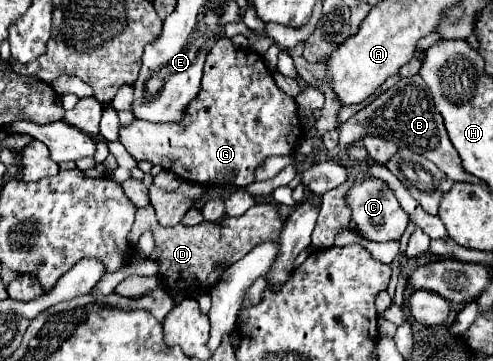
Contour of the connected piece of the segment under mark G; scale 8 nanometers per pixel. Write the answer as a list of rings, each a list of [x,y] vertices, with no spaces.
[[[223,37],[219,39],[213,49],[209,51],[207,55],[207,61],[205,61],[205,73],[203,73],[203,83],[201,83],[201,91],[197,93],[197,97],[187,105],[185,109],[185,115],[181,121],[175,121],[175,123],[147,123],[143,119],[135,119],[129,127],[121,127],[121,135],[119,135],[119,141],[125,145],[125,149],[137,159],[137,161],[149,161],[153,165],[161,165],[163,169],[175,173],[177,177],[185,179],[185,181],[195,181],[195,183],[223,183],[227,181],[229,185],[237,185],[237,187],[243,187],[243,185],[249,185],[255,181],[255,169],[263,165],[263,161],[267,157],[273,157],[273,155],[291,155],[295,153],[295,147],[299,145],[299,141],[303,139],[303,127],[301,127],[301,121],[299,121],[299,115],[297,115],[297,103],[293,97],[289,97],[285,91],[281,91],[275,81],[273,81],[273,75],[271,71],[267,69],[263,57],[255,51],[247,51],[247,49],[237,49],[233,47],[231,39]]]

